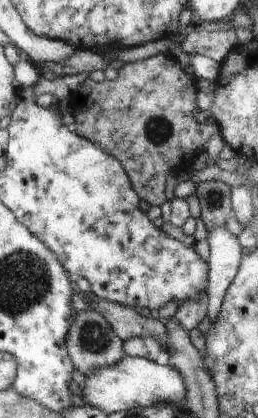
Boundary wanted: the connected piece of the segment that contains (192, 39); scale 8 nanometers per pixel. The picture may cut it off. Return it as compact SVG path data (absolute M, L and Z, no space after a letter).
M190 29L180 45L187 53L205 54L221 64L230 52L235 50L238 43L235 29L220 31Z

